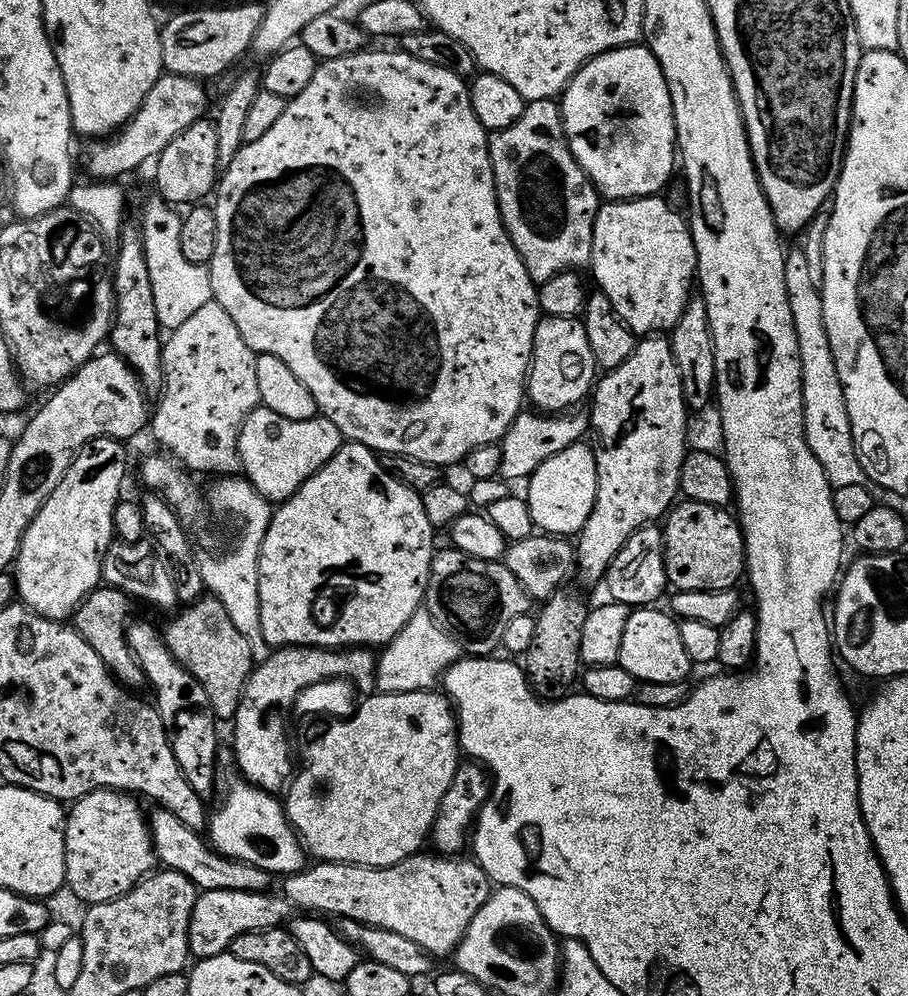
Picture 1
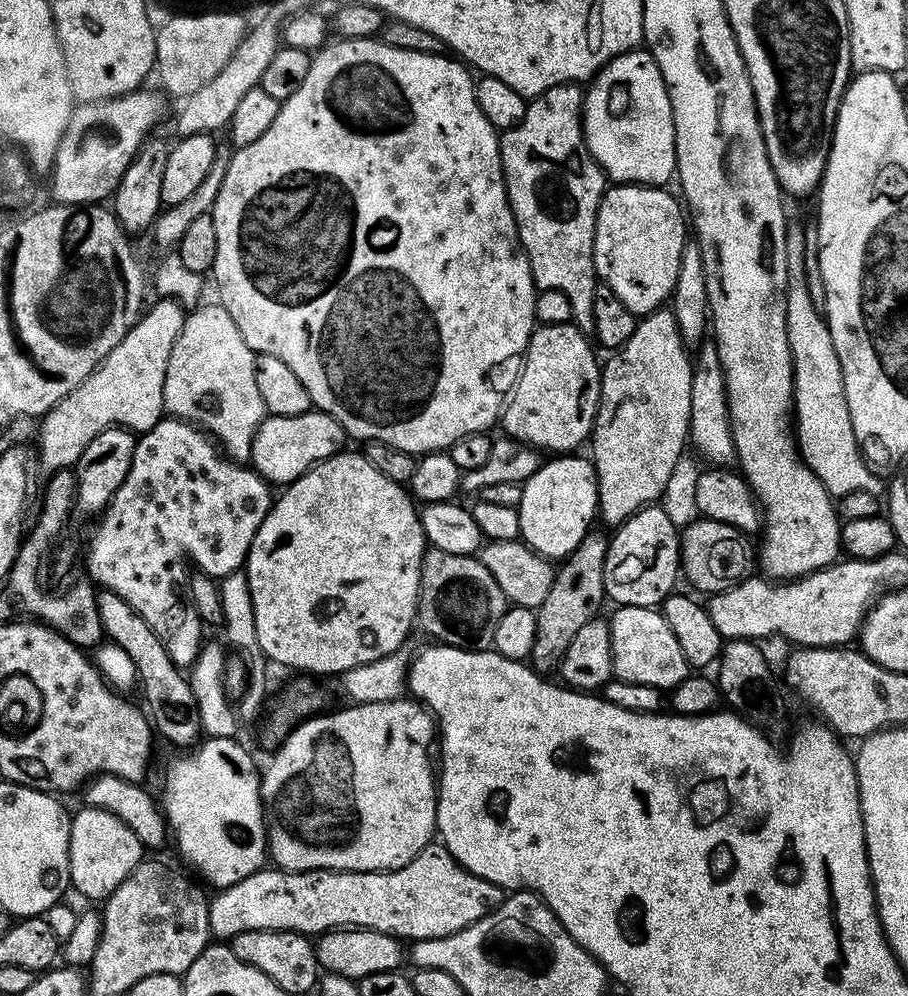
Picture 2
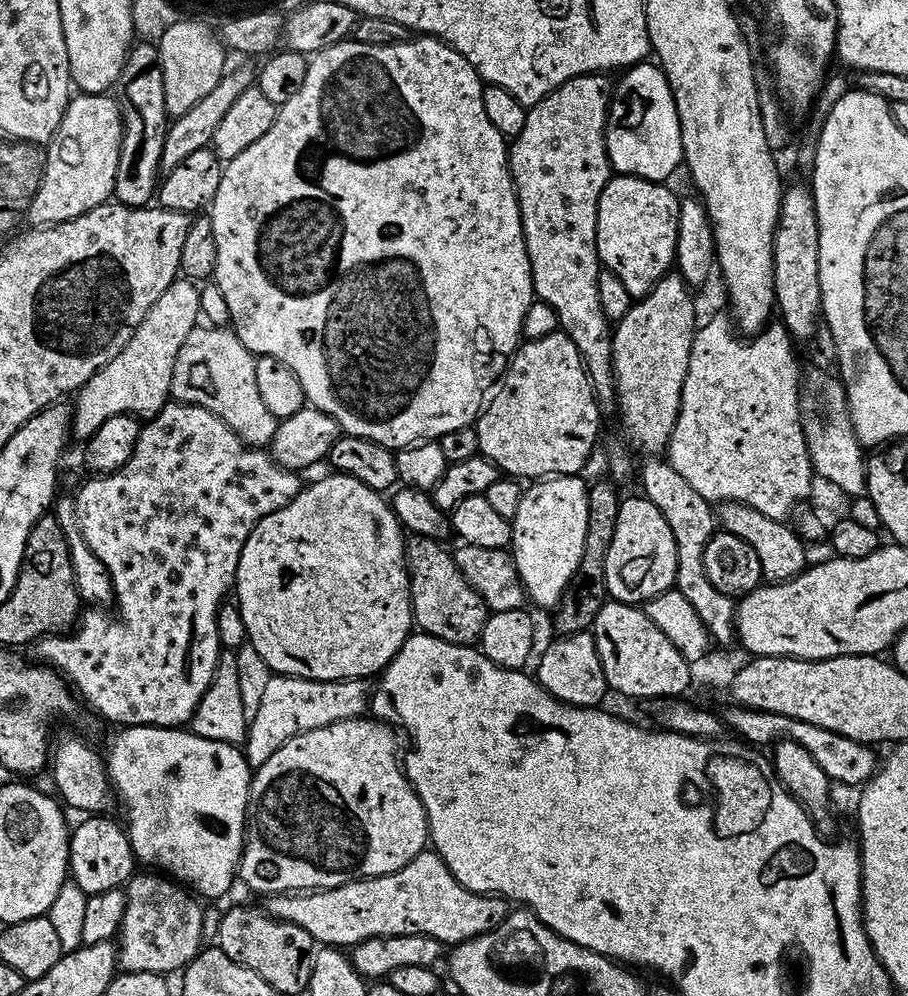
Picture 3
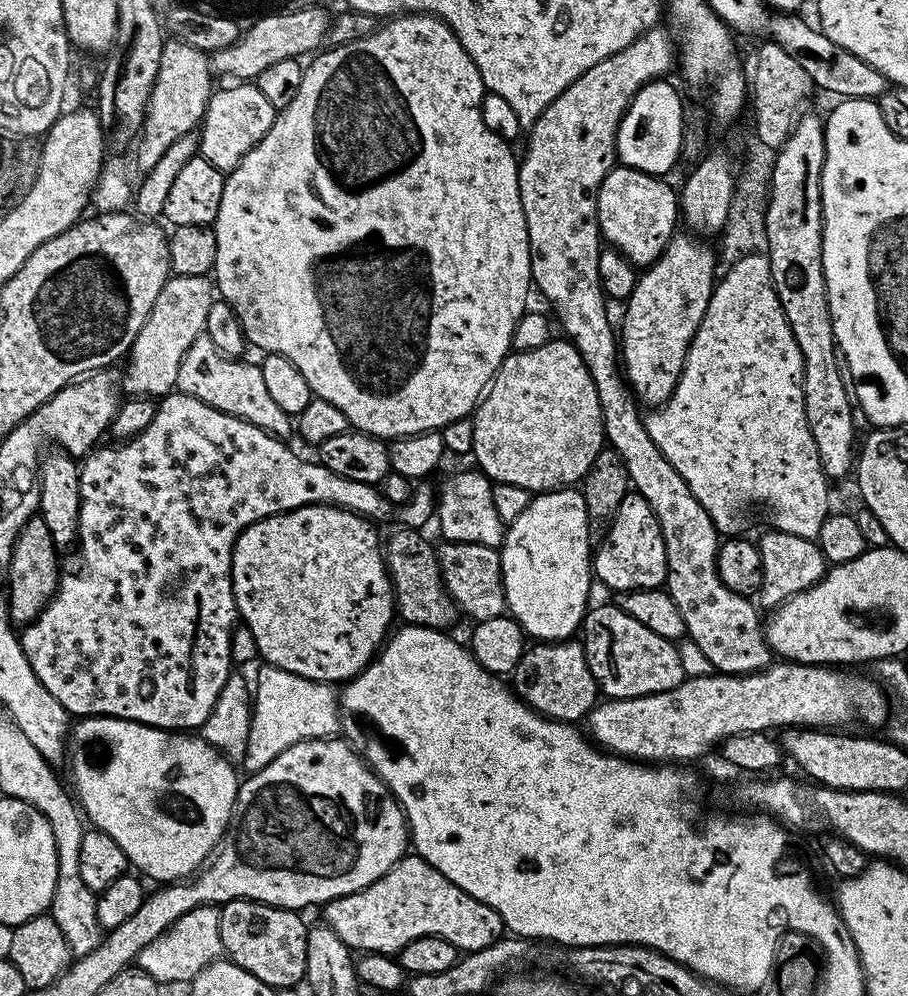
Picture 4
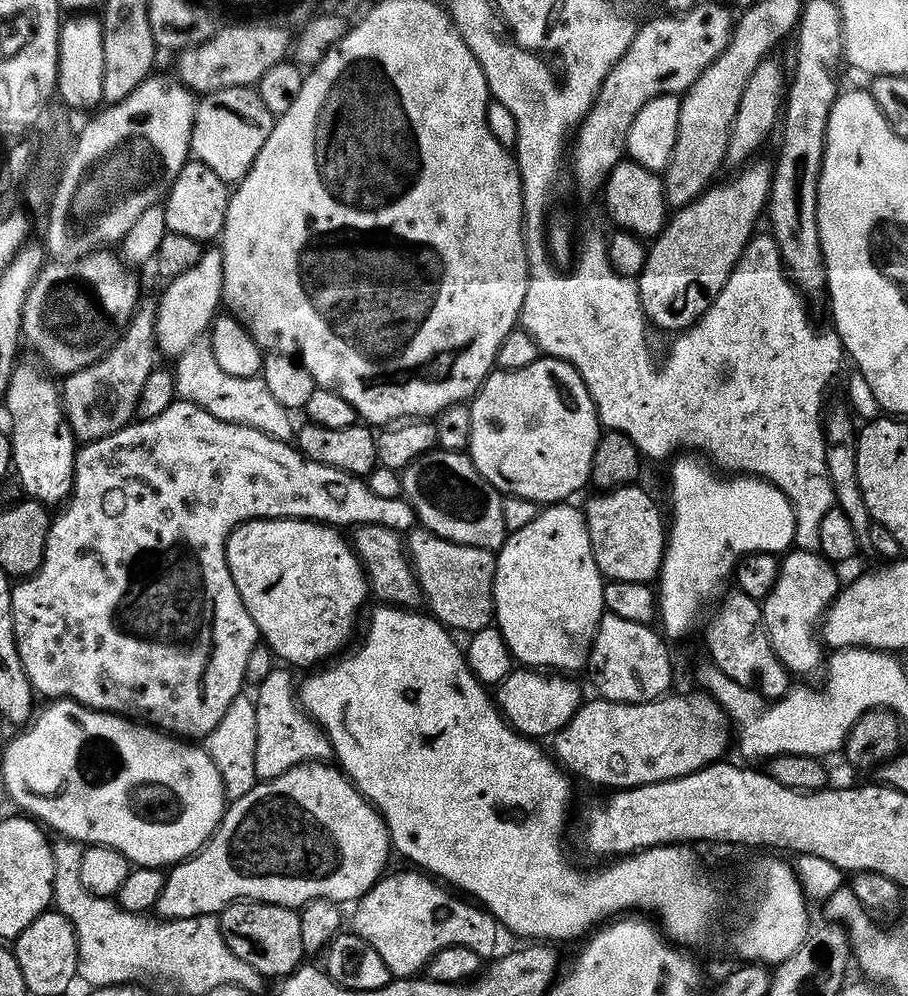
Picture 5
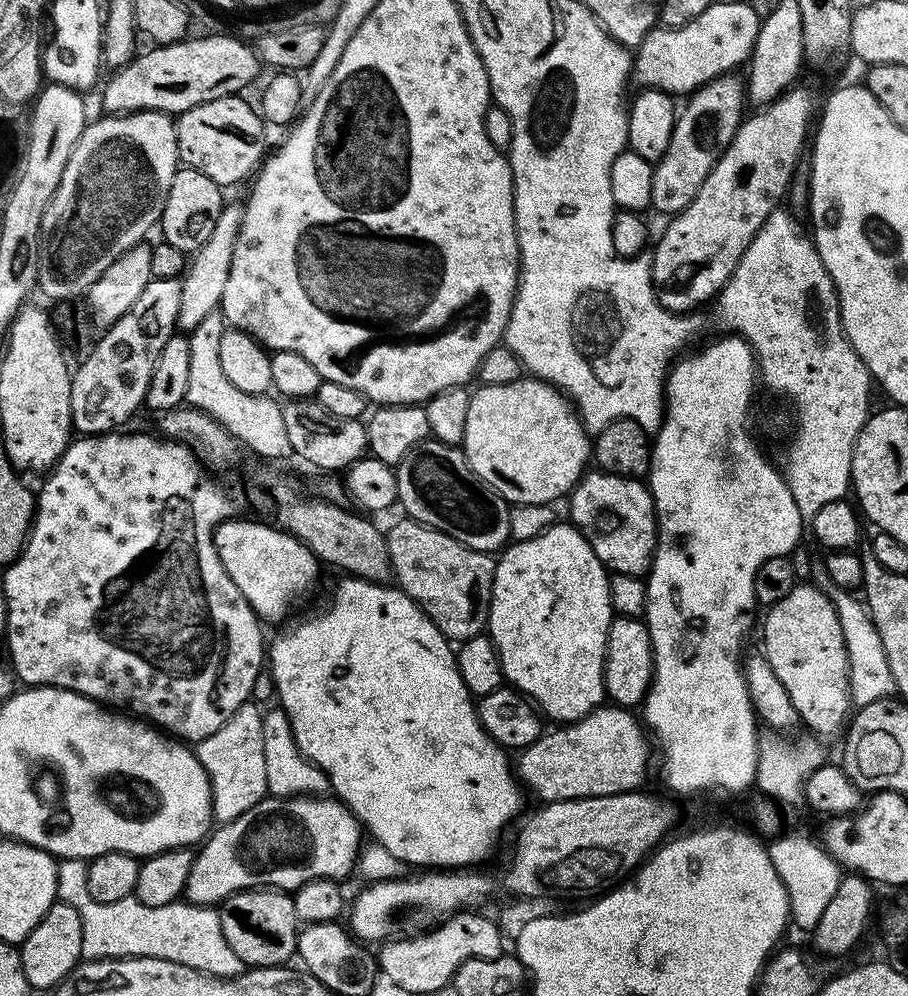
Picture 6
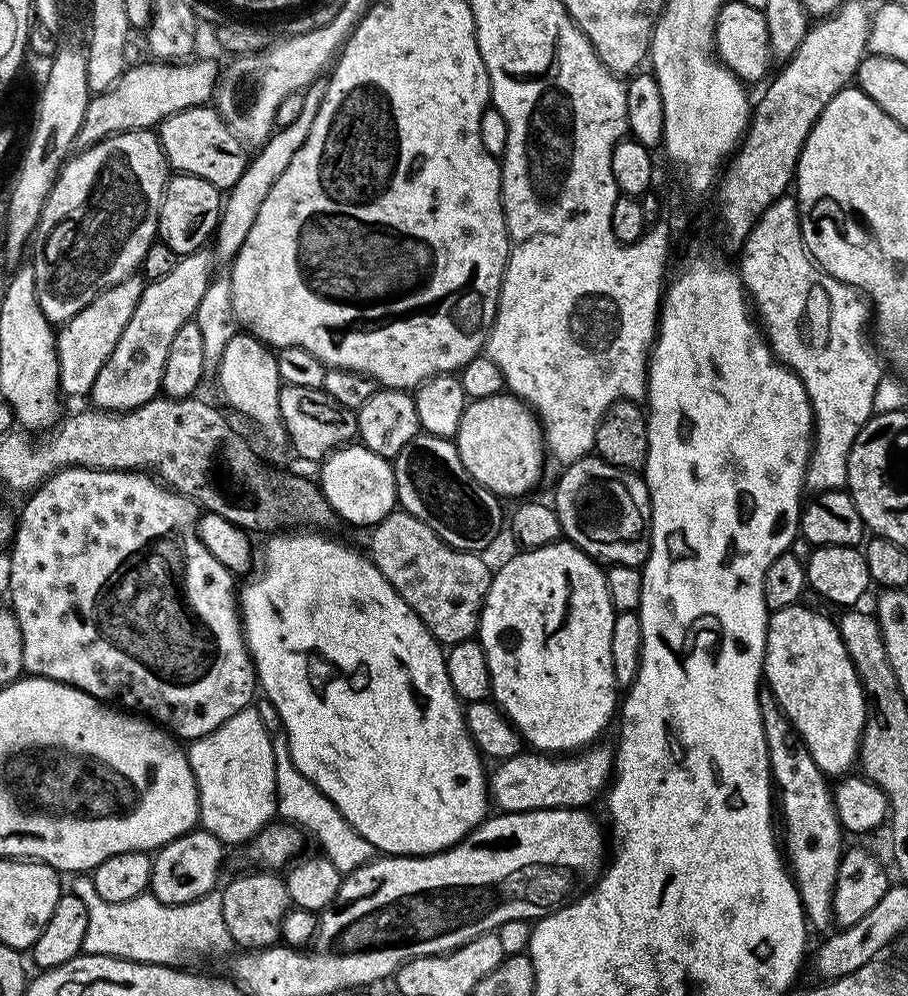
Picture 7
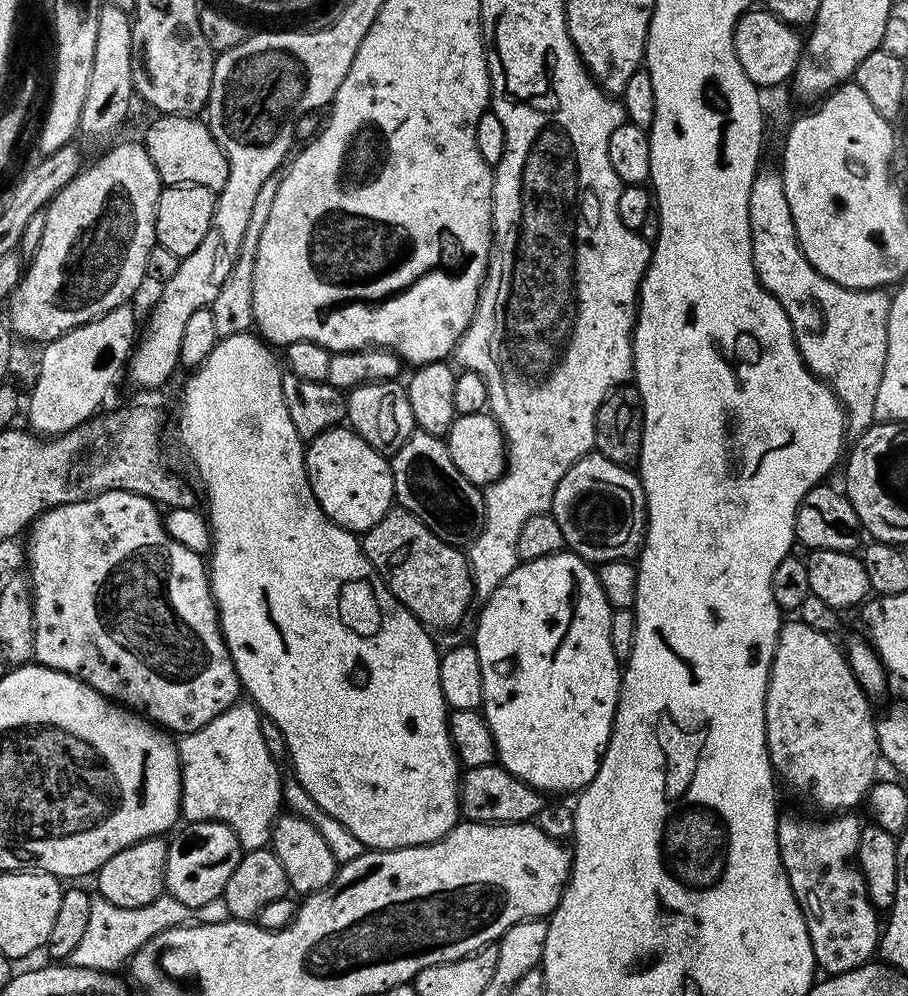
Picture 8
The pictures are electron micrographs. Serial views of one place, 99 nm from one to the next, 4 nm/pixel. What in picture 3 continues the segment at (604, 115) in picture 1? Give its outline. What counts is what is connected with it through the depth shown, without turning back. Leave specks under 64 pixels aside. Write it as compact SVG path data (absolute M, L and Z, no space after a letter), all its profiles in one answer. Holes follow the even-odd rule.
M648 63L631 65L628 73L620 81L615 81L604 137L613 173L664 182L676 167L681 167L684 159L682 134L678 110L668 79L664 77L664 69Z

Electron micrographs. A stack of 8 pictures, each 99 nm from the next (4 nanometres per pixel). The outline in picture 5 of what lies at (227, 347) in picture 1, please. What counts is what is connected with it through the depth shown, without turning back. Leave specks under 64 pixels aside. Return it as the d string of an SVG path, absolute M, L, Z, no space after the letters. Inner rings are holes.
M201 338L195 340L182 355L175 357L174 375L176 378L176 395L186 402L194 402L194 406L202 406L206 414L214 414L214 418L222 418L222 422L234 422L242 426L250 426L270 434L276 440L291 441L294 436L294 424L292 428L293 413L287 408L283 408L278 402L274 402L270 390L266 387L266 382L256 376L235 376L222 366L218 366L218 358L214 358L211 339Z

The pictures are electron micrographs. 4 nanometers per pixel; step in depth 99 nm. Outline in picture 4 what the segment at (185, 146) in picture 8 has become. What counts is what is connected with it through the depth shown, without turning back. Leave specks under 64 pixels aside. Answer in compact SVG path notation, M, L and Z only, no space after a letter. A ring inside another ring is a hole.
M236 82L231 86L233 88L224 88L221 92L220 89L213 91L212 97L208 99L204 118L198 125L199 155L204 156L210 166L218 166L218 170L225 174L233 172L242 158L246 158L246 154L250 154L250 150L254 150L254 146L262 142L278 115L278 110L270 106L255 83Z

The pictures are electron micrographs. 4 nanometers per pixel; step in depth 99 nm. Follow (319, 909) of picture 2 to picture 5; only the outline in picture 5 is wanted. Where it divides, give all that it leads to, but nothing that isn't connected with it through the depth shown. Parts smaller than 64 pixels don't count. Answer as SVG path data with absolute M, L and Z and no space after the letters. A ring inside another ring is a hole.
M420 870L411 871L389 871L381 875L380 879L355 901L356 913L353 914L350 924L351 931L370 942L370 946L374 946L378 954L382 954L382 962L386 962L393 977L423 973L432 957L437 956L446 946L455 944L473 948L482 958L491 957L497 951L496 939L501 932L496 917L483 907L453 894L431 875Z

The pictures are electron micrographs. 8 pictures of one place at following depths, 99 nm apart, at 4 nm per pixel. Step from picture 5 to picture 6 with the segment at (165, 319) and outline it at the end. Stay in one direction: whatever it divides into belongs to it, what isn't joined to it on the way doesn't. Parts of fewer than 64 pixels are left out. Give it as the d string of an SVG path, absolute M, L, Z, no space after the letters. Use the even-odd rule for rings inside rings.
M225 203L225 206L214 226L210 238L191 257L182 277L182 306L178 306L177 325L181 329L190 330L206 318L206 314L217 311L220 307L222 290L226 290L226 278L230 274L230 262L234 258L234 246L240 233L243 205L241 203Z

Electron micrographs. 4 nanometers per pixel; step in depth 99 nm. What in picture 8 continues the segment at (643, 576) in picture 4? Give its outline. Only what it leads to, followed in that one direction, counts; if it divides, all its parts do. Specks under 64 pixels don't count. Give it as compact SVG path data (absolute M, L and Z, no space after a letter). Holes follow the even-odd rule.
M589 454L574 462L554 490L550 511L562 526L565 545L583 560L632 560L643 545L648 509L644 506L640 477L605 456Z

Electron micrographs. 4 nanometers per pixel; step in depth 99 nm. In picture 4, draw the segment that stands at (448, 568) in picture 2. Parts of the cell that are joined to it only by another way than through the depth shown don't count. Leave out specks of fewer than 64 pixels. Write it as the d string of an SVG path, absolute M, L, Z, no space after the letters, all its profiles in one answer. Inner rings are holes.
M397 527L392 537L387 537L383 545L384 563L388 565L388 575L392 578L392 595L396 597L396 610L405 625L421 624L423 628L451 629L458 617L456 603L446 590L440 573L440 563L436 557L436 548L428 540L420 537L414 528Z

